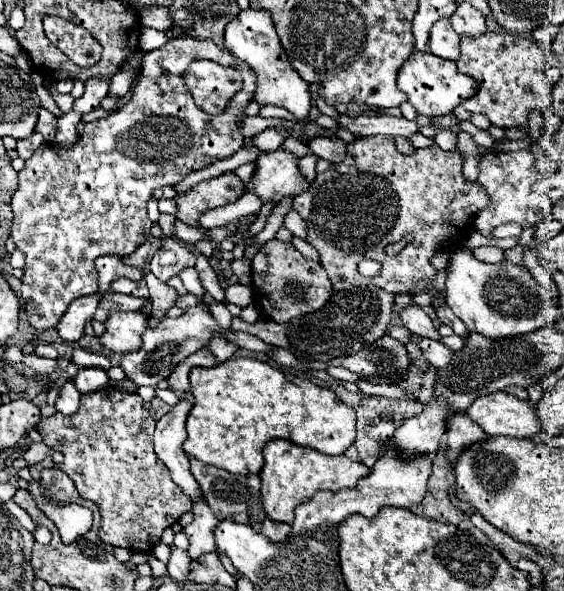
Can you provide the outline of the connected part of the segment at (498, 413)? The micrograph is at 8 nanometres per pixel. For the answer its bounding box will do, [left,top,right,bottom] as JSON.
[466,391,542,437]

